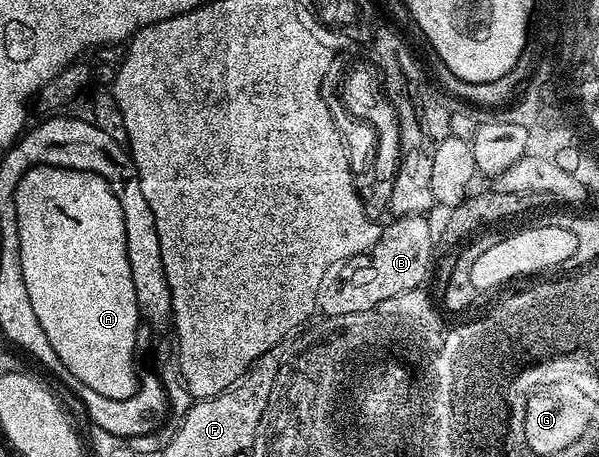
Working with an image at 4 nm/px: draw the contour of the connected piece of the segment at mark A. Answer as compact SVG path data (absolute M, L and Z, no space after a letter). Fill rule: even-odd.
M36 167L28 169L16 188L16 218L24 258L22 279L28 284L26 295L30 295L30 307L34 307L34 315L38 315L51 347L71 375L109 399L129 399L137 389L135 333L142 318L126 255L126 230L119 200L112 187L98 175L57 169L51 174L56 214L50 215L47 175ZM100 353L116 353L116 385L100 385Z

